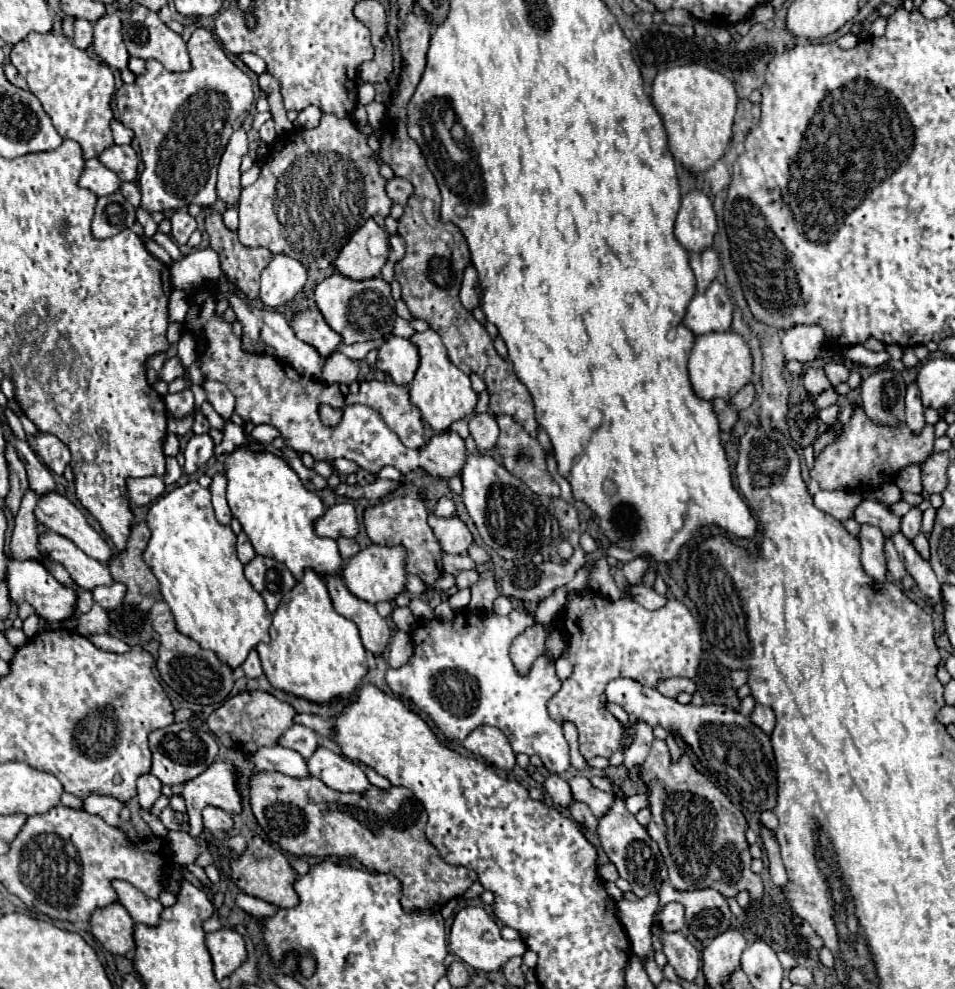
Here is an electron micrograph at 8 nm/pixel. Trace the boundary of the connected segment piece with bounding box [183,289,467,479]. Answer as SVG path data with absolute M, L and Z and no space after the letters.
M201 289L195 295L209 297L203 301L197 317L193 321L187 319L183 327L187 329L187 333L203 341L203 351L197 359L203 377L221 381L231 389L237 399L237 415L241 415L243 421L251 421L253 425L269 423L277 427L289 449L297 453L309 453L315 461L335 461L339 457L345 457L355 461L361 469L369 473L379 473L381 467L391 465L407 475L421 467L435 477L447 479L451 475L459 475L459 469L463 469L463 457L467 457L467 449L463 439L451 429L433 435L421 449L409 449L385 425L379 413L367 405L345 407L341 423L337 427L325 427L319 419L317 409L321 403L327 403L331 407L343 407L343 395L339 391L339 385L307 379L295 373L295 369L291 369L287 363L277 361L275 357L243 351L241 339L233 335L231 325L215 313L213 293Z

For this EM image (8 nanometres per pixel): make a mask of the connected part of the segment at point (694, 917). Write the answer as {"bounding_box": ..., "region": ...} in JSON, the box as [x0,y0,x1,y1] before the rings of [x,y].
{"bounding_box":[655,881,733,941],"region":[[[663,881],[661,891],[659,891],[659,909],[657,909],[655,916],[659,911],[667,905],[667,901],[679,901],[685,907],[685,923],[689,927],[689,931],[693,933],[695,939],[699,941],[711,941],[715,939],[719,933],[725,933],[727,929],[731,929],[731,917],[733,913],[729,911],[727,899],[717,893],[715,889],[699,889],[699,891],[675,891],[667,881]]]}

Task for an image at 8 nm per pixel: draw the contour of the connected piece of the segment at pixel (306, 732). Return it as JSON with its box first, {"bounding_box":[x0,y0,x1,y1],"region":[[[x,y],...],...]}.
{"bounding_box":[277,725,319,757],"region":[[[291,725],[279,739],[277,743],[281,747],[293,749],[297,753],[301,753],[303,757],[311,757],[311,753],[315,753],[315,749],[319,747],[319,741],[315,737],[315,731],[305,727],[305,725]]]}

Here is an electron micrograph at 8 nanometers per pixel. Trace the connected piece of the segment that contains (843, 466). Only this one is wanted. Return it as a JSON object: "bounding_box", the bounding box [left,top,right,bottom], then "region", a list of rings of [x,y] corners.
{"bounding_box":[811,407,933,489],"region":[[[861,407],[855,409],[851,421],[843,427],[839,439],[825,447],[811,469],[811,479],[815,479],[821,489],[873,489],[883,479],[895,477],[901,469],[911,463],[923,463],[933,453],[933,425],[925,425],[923,433],[913,435],[907,425],[901,425],[903,433],[891,433],[891,429],[879,429]]]}

